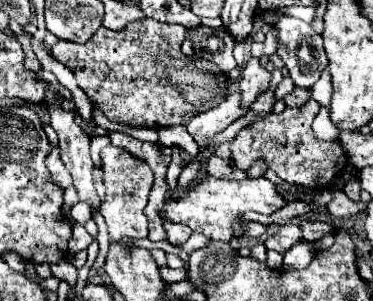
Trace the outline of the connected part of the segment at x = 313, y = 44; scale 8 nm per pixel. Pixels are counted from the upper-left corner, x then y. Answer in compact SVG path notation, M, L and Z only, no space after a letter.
M280 17L280 21L276 23L276 29L280 33L278 55L282 57L284 65L288 67L288 73L290 73L294 85L312 87L320 79L320 73L326 67L326 53L322 47L322 37L310 27L310 23L304 23L304 21L292 19L292 17Z

